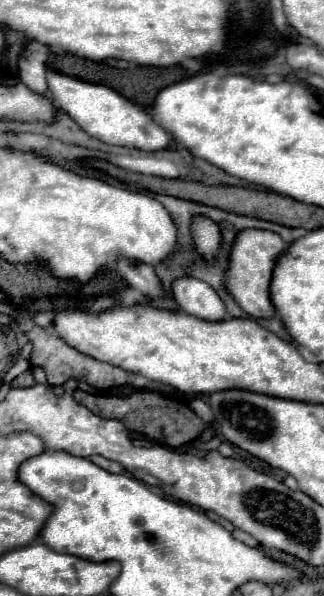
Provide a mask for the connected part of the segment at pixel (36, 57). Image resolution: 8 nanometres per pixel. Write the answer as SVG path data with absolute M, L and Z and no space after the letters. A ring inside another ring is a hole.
M28 49L20 59L18 59L18 71L22 81L36 93L44 93L48 83L46 83L46 49Z

